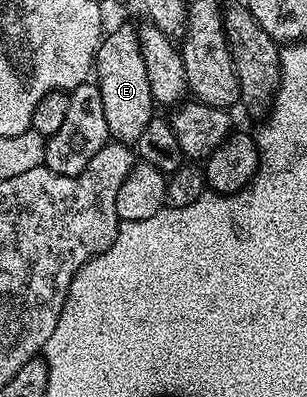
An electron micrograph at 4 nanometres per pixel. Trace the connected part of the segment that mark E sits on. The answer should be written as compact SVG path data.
M134 28L116 29L103 34L94 58L94 81L100 87L102 107L106 107L106 127L113 141L135 146L138 135L146 131L146 123L154 116L154 102L146 59L142 59L140 35Z

